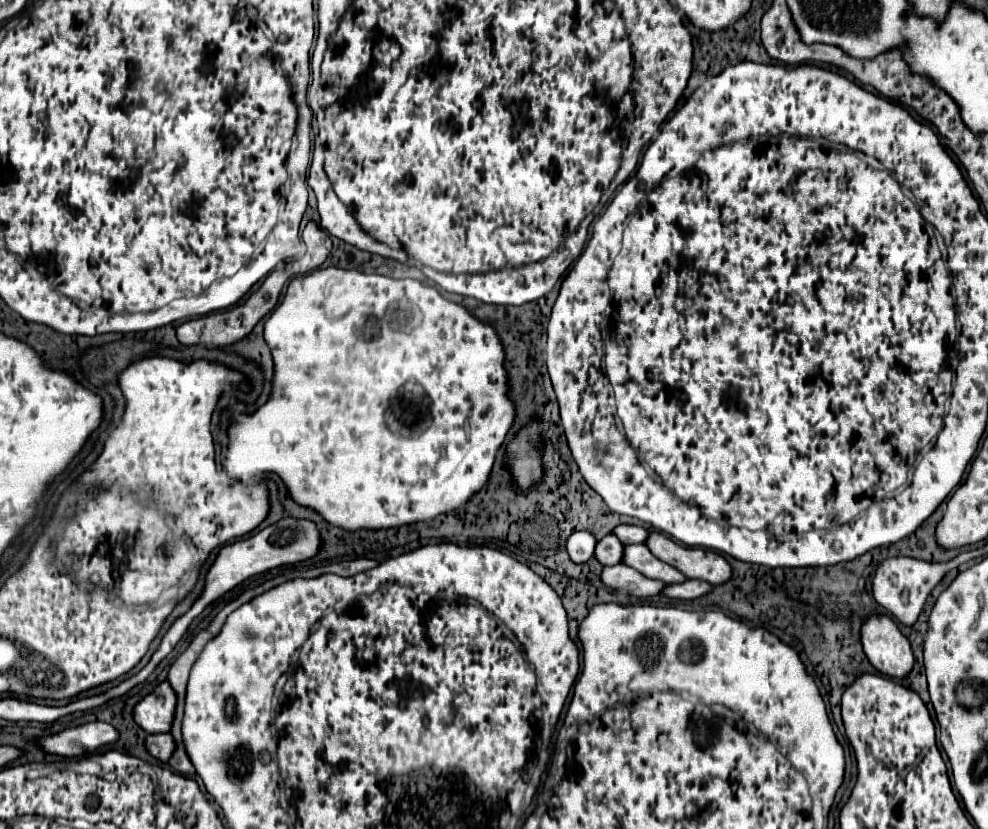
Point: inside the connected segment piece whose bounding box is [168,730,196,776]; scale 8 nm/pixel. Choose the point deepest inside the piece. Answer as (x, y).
(180, 762)

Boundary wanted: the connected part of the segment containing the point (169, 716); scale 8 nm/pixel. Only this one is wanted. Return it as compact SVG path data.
M162 682L152 694L148 694L134 708L134 720L148 734L170 732L176 708L176 692L168 682Z

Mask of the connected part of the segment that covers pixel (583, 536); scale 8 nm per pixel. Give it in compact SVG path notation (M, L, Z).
M574 532L566 544L566 550L568 550L572 562L576 562L576 564L588 562L594 556L596 542L598 540L590 532Z

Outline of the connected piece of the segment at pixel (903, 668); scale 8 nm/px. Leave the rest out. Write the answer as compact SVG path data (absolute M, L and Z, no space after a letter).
M872 614L860 628L860 640L870 664L882 674L904 678L912 666L914 656L908 638L898 630L892 618Z

